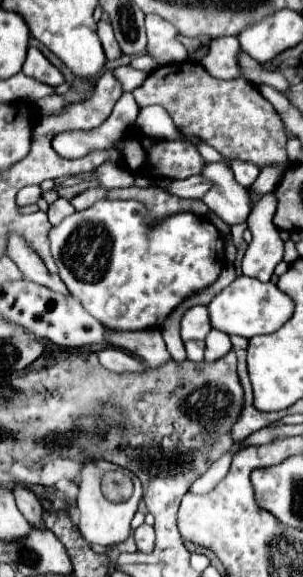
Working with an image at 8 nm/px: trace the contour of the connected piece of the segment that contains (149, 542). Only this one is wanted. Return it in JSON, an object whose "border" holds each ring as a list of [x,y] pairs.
{"border":[[[144,522],[134,530],[134,540],[140,552],[150,552],[154,548],[154,528]]]}

